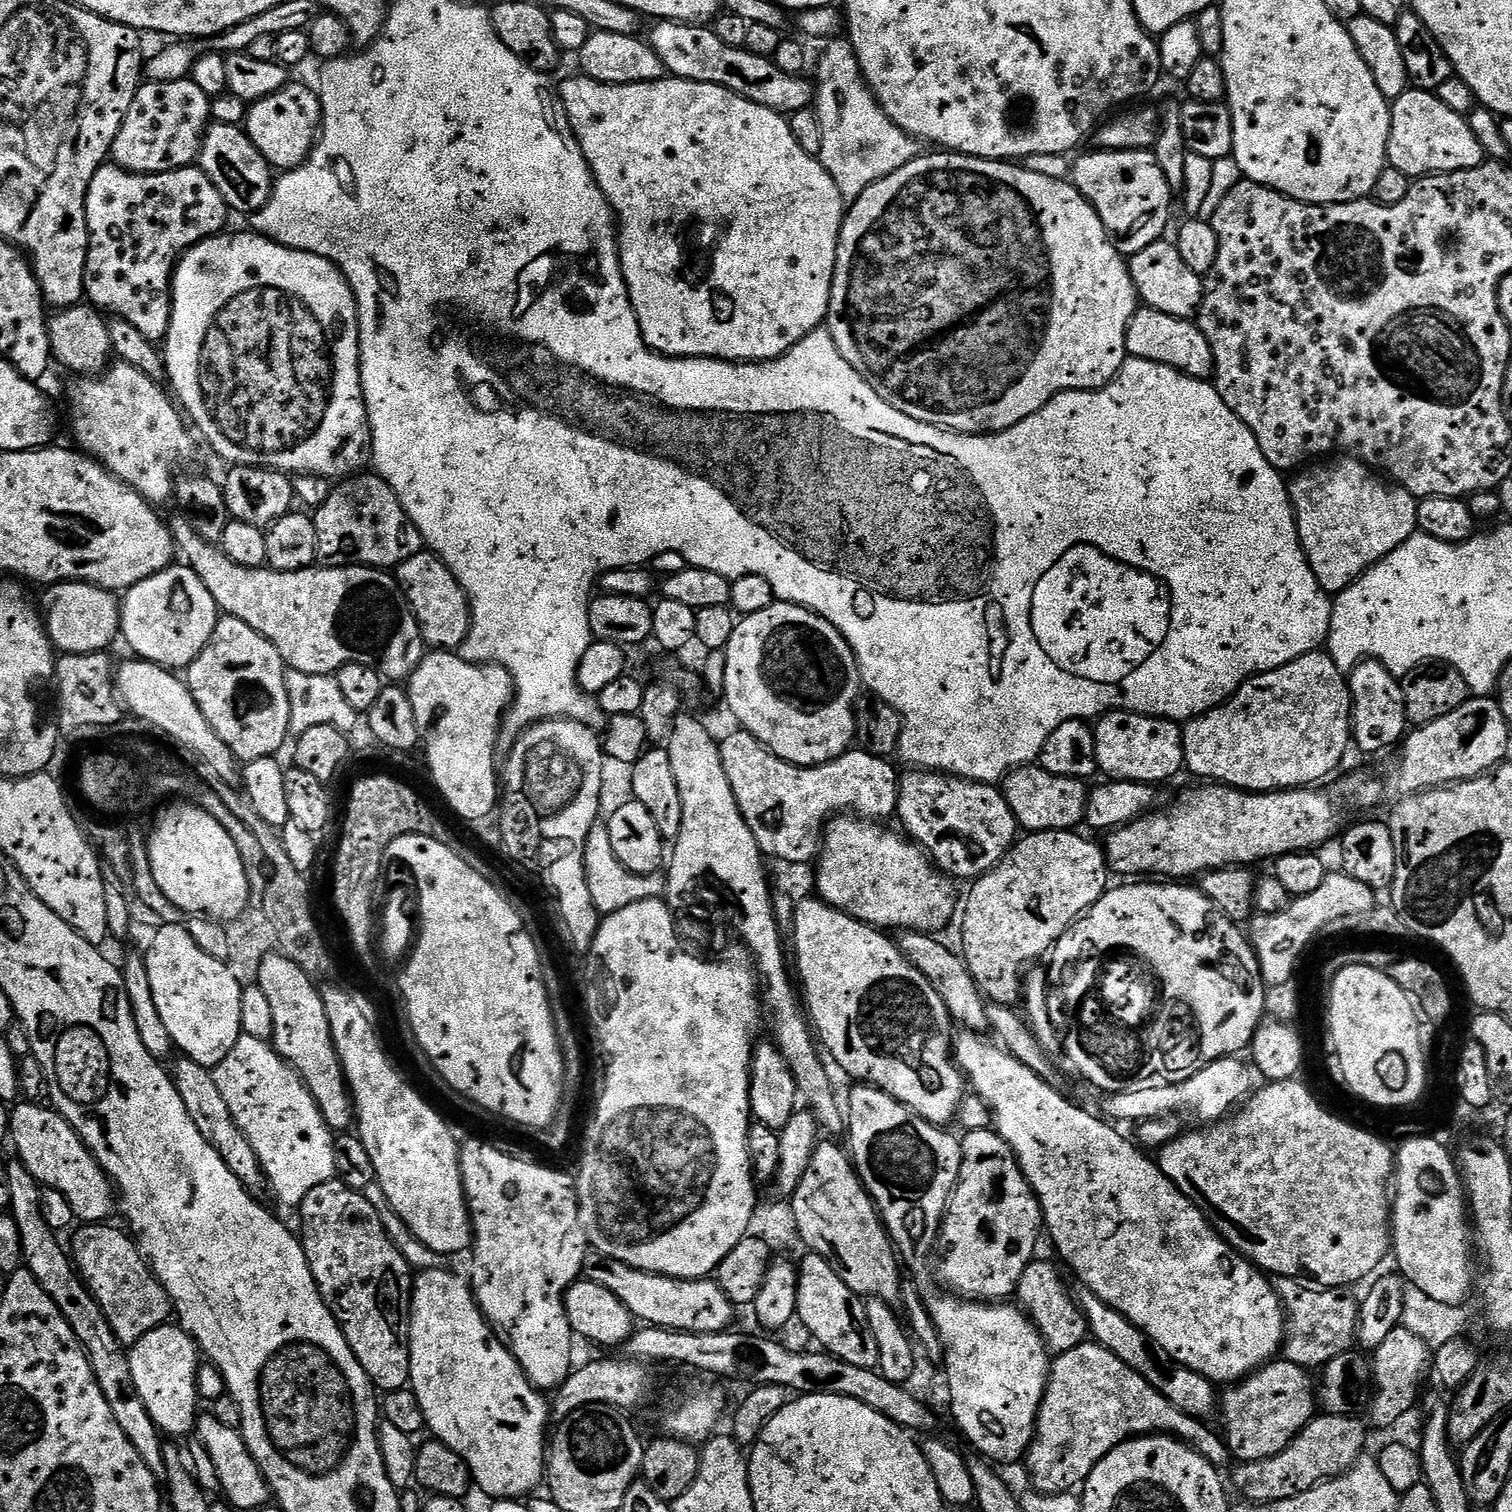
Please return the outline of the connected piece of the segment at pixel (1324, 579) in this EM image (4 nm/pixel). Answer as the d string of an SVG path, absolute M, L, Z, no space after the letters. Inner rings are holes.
M1340 459L1344 460L1336 460L1333 464L1320 464L1317 468L1305 467L1299 473L1301 476L1290 484L1292 510L1296 513L1300 547L1306 554L1310 570L1314 570L1314 578L1318 578L1324 591L1329 594L1337 594L1350 587L1368 568L1394 551L1402 542L1410 539L1417 531L1417 497L1409 494L1405 488L1385 482L1362 460Z

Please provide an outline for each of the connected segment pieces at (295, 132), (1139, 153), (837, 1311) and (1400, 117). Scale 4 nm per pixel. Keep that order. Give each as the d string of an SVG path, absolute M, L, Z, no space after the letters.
M295 82L285 84L269 96L261 96L246 112L248 137L276 170L296 168L307 159L321 124L319 95L306 85Z
M1095 150L1085 156L1073 159L1070 164L1070 180L1076 189L1094 206L1102 226L1108 231L1112 244L1120 251L1121 256L1130 258L1150 246L1150 242L1161 239L1165 235L1164 227L1168 224L1168 211L1172 208L1173 189L1162 174L1162 166L1158 166L1156 153L1152 150Z
M804 1254L798 1260L796 1316L828 1355L837 1356L842 1362L850 1362L850 1366L876 1368L878 1348L866 1327L865 1305L861 1297L852 1292L850 1286L846 1286L846 1282L842 1282L842 1278L838 1278L838 1274L834 1274L834 1270L830 1270L820 1256Z
M1409 90L1391 101L1388 164L1409 178L1423 178L1429 174L1470 170L1485 163L1482 142L1474 138L1467 119L1445 106L1435 92Z

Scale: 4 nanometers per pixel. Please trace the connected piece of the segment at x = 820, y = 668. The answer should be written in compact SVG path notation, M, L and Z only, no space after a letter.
M774 602L766 610L758 610L754 614L743 617L733 627L728 647L723 649L725 654L725 680L723 699L728 699L728 708L732 711L732 716L737 720L739 727L751 734L758 743L769 748L778 758L782 758L791 764L797 764L803 768L809 768L815 764L825 764L834 758L838 758L842 753L849 751L856 735L856 723L854 722L853 707L858 695L858 673L856 671L856 659L846 642L846 638L834 627L826 618L822 618L817 612L811 612L809 608L804 608L800 604L785 604Z

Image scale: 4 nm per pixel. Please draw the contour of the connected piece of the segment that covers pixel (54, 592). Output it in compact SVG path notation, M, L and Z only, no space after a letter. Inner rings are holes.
M61 582L51 585L44 596L44 608L48 613L43 613L42 620L46 625L49 641L57 653L60 654L90 654L111 649L112 639L117 639L120 632L120 608L118 600L113 593L105 588L83 582Z

